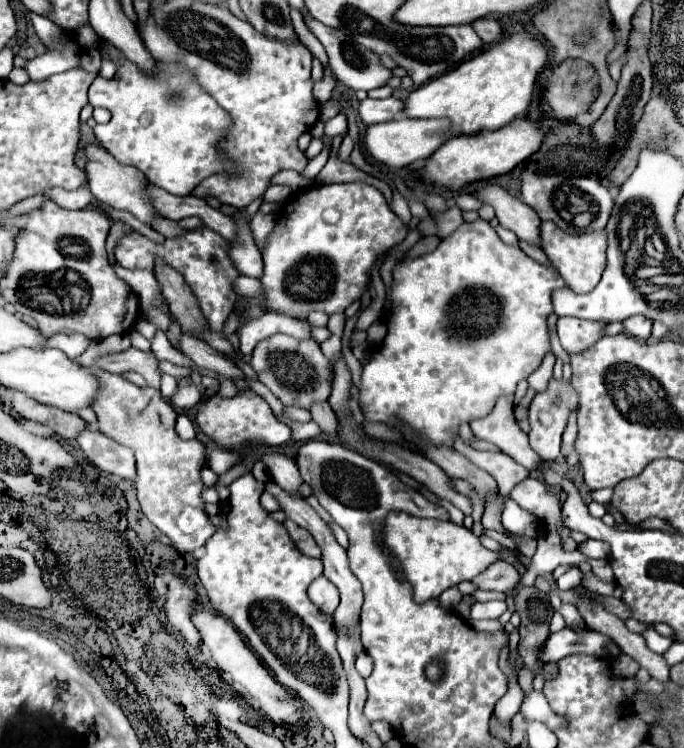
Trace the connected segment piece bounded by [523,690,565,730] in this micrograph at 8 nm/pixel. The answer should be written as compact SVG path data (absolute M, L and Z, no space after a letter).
M531 690L531 692L525 694L523 710L525 710L527 720L539 720L545 726L549 726L551 730L555 730L559 726L565 726L565 718L553 714L547 700L545 700L545 696L541 692L537 692L537 690Z

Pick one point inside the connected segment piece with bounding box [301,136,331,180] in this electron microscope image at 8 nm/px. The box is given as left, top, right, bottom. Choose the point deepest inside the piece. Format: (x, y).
(318, 162)

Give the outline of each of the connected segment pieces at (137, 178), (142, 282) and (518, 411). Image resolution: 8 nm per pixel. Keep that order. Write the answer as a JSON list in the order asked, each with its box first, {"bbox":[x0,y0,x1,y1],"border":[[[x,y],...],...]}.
[{"bbox":[83,144,155,224],"border":[[[87,144],[83,158],[85,158],[87,182],[89,182],[89,188],[91,188],[91,194],[95,196],[95,200],[105,202],[105,204],[119,208],[119,210],[127,210],[135,218],[139,218],[141,222],[151,224],[151,212],[155,212],[155,210],[149,204],[149,198],[145,194],[147,178],[137,168],[117,162],[105,148],[101,148],[97,144]]]},{"bbox":[115,264,169,314],"border":[[[115,264],[115,272],[121,280],[125,280],[133,288],[133,292],[139,298],[141,308],[151,308],[153,306],[153,308],[163,310],[165,314],[169,314],[169,308],[167,308],[167,302],[161,294],[159,282],[149,270],[127,270],[121,264]]]},{"bbox":[515,388,535,432],"border":[[[529,388],[529,390],[527,390],[527,394],[521,398],[521,402],[515,406],[515,420],[519,422],[519,426],[521,426],[521,430],[523,430],[523,432],[529,432],[527,408],[529,408],[529,402],[531,402],[533,394],[535,394],[535,390],[533,390],[533,388]]]}]

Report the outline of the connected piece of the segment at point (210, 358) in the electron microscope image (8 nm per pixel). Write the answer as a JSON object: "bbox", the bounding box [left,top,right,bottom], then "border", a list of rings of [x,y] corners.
{"bbox":[177,334,243,378],"border":[[[181,334],[179,342],[177,342],[179,350],[183,354],[187,354],[199,368],[207,368],[207,370],[213,370],[221,376],[227,376],[227,378],[243,378],[243,372],[229,360],[225,358],[221,352],[213,350],[211,346],[207,346],[203,340],[197,340],[195,336],[191,334]]]}

